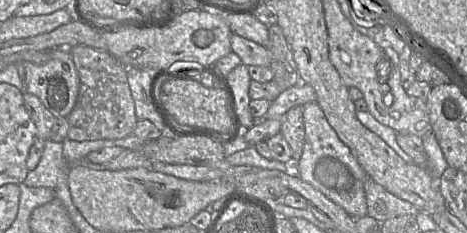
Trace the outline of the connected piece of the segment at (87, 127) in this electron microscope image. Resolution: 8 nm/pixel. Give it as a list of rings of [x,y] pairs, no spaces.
[[[73,46],[70,53],[79,76],[79,95],[67,117],[67,139],[77,142],[116,140],[131,135],[138,120],[127,82],[126,67],[107,51],[90,46]]]

